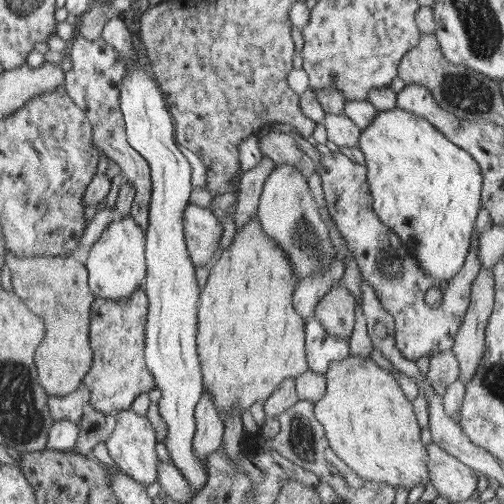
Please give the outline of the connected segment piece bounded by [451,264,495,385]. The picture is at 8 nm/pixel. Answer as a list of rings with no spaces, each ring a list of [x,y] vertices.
[[[480,264],[480,272],[478,272],[476,280],[472,282],[469,307],[467,308],[464,320],[458,329],[455,343],[451,348],[459,362],[460,374],[458,375],[458,378],[464,382],[464,385],[468,384],[468,382],[474,378],[476,368],[478,368],[482,356],[484,356],[484,350],[486,350],[485,330],[490,318],[490,313],[492,313],[494,299],[493,268],[488,270],[488,268],[484,268],[484,264]]]

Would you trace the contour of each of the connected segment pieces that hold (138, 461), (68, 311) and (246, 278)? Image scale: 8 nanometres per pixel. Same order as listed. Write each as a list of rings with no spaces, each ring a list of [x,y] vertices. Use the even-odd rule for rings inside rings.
[[[131,409],[119,411],[114,414],[115,428],[105,443],[110,457],[116,465],[116,470],[123,472],[144,486],[158,481],[159,465],[161,461],[157,457],[155,447],[157,446],[156,430],[154,430],[150,419],[146,415],[138,415]]]
[[[8,252],[6,261],[11,270],[13,291],[46,320],[46,338],[38,344],[36,352],[42,387],[50,396],[70,395],[82,386],[82,380],[93,366],[90,323],[96,296],[90,288],[89,268],[78,256],[70,255],[18,257]]]
[[[257,214],[242,227],[243,230],[237,232],[230,246],[221,250],[209,269],[201,306],[198,307],[197,342],[202,376],[222,419],[234,410],[241,415],[252,404],[266,402],[285,378],[296,378],[309,370],[305,350],[306,320],[292,306],[292,293],[299,282],[292,272],[292,262],[274,240],[262,233]]]

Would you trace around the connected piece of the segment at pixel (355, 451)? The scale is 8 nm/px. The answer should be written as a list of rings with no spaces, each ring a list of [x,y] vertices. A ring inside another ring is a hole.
[[[348,356],[344,360],[331,362],[324,375],[326,392],[315,403],[314,412],[335,456],[366,481],[385,483],[395,489],[402,486],[409,491],[418,484],[428,484],[427,449],[422,444],[421,426],[413,411],[413,401],[404,396],[398,382],[390,378],[390,372],[380,368],[373,359],[362,360]]]

